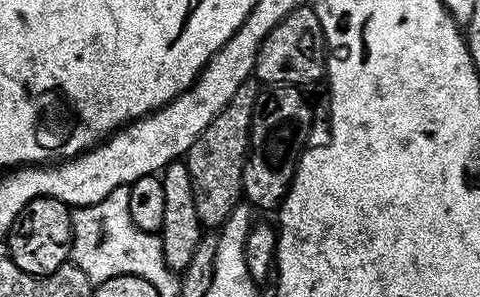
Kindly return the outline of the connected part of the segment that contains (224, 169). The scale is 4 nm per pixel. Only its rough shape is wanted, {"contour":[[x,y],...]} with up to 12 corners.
{"contour":[[243,81],[187,162],[202,228],[242,206],[262,90]]}

